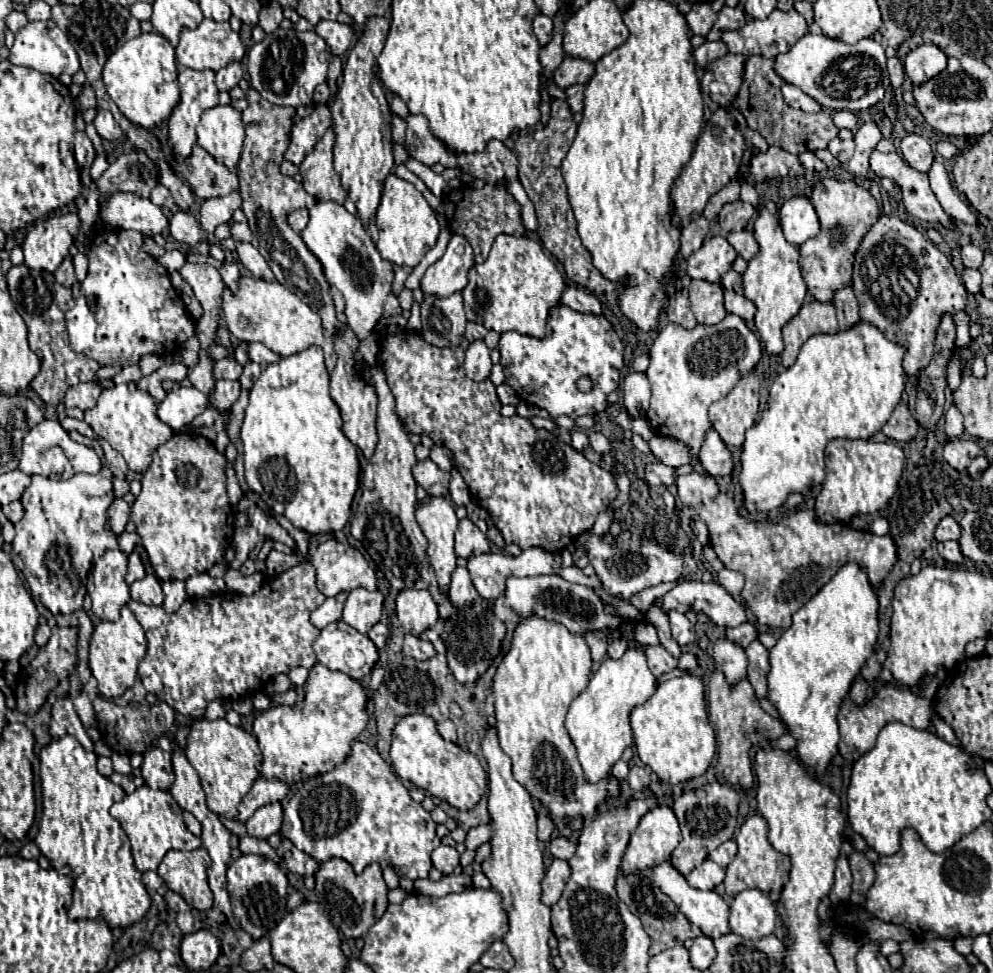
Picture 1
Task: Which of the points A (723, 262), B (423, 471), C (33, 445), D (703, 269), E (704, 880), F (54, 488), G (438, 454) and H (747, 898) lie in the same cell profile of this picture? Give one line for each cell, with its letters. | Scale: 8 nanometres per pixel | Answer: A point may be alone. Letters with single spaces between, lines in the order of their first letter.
A D
B
C
E
F
G
H

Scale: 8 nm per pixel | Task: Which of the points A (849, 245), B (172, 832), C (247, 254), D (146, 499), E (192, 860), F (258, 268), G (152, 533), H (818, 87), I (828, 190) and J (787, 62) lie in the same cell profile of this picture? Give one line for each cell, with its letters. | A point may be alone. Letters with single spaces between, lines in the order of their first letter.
A I
B
C F
D G
E
H J

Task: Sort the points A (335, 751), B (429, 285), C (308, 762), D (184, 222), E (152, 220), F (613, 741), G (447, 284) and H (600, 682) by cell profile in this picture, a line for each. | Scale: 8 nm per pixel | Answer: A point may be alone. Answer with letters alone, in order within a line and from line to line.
A C
B G
D
E
F H

